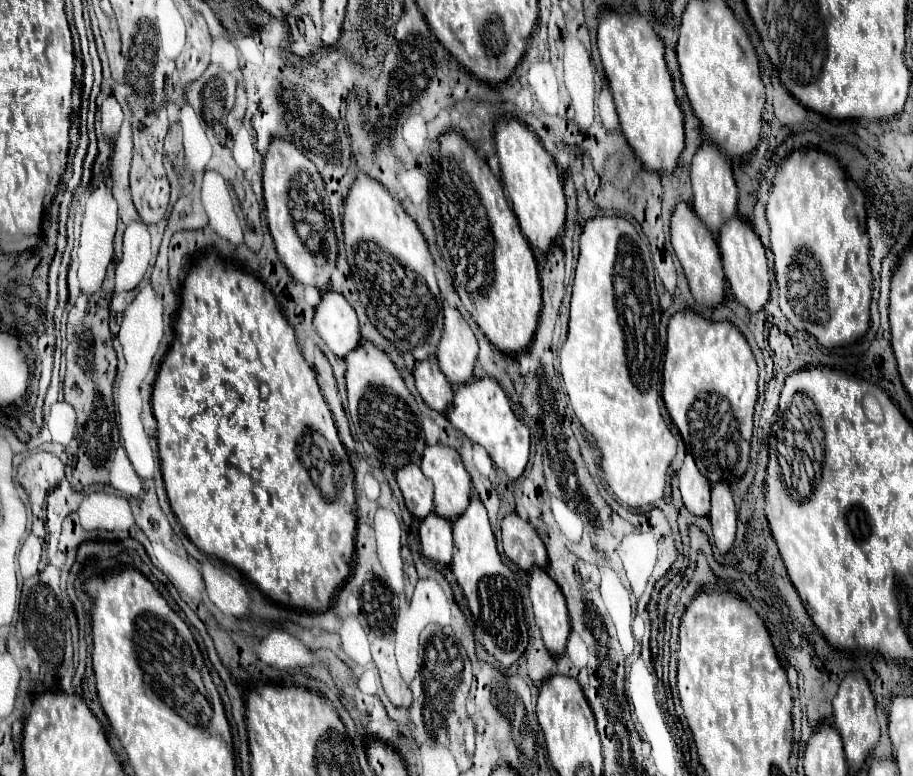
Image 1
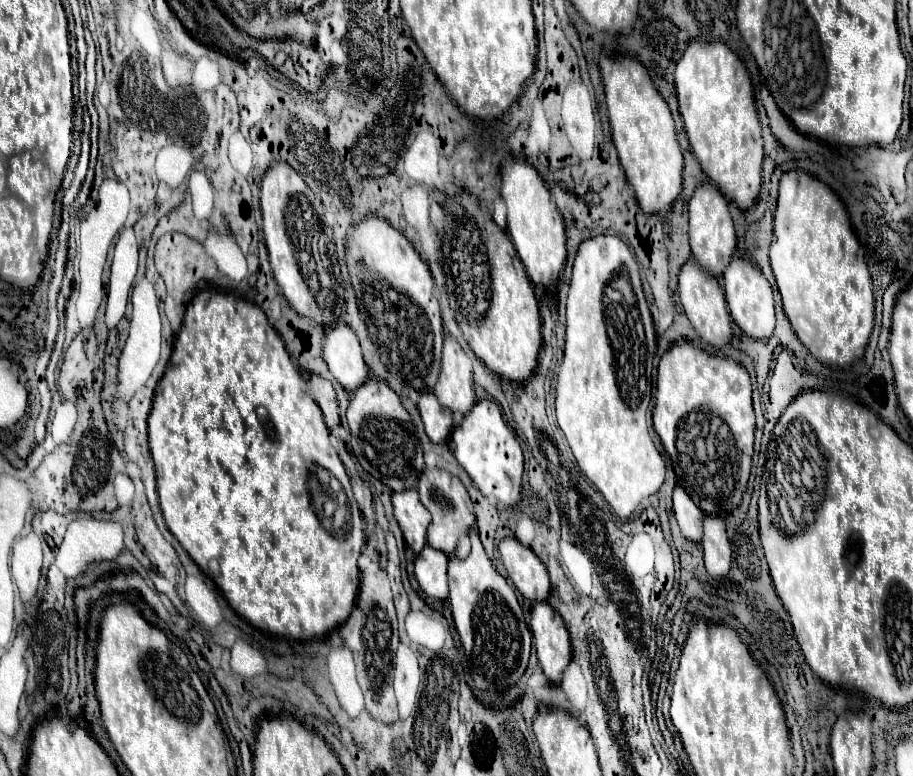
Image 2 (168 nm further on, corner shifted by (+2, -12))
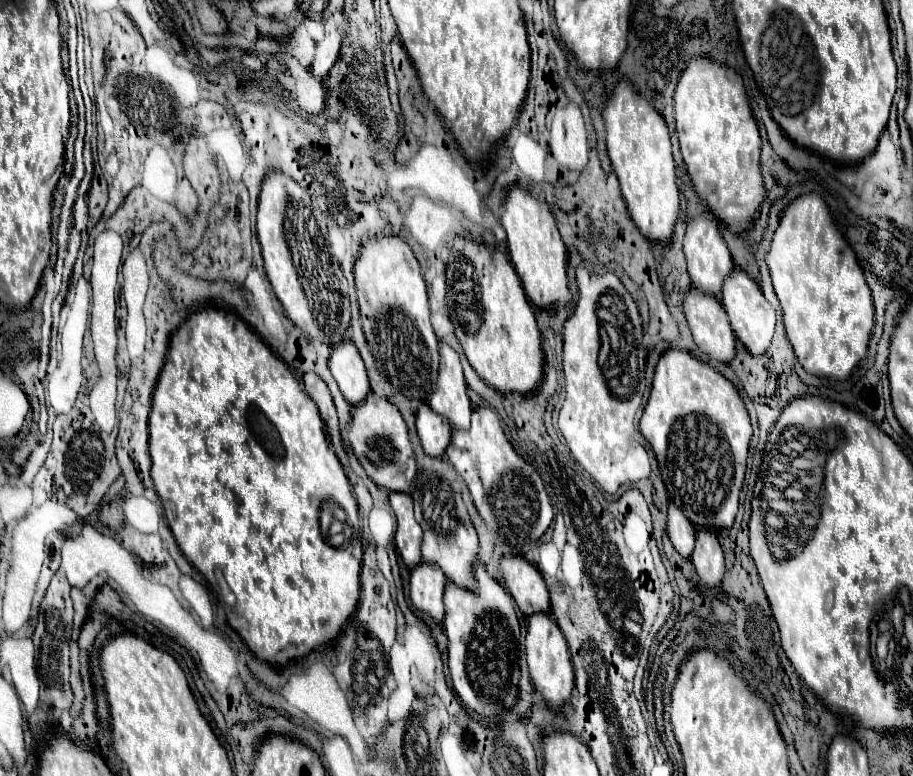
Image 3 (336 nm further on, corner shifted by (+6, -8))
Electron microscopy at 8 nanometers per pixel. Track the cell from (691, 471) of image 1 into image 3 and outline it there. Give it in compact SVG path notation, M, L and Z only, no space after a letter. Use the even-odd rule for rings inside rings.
M669 503L667 533L669 533L671 543L675 545L675 549L683 557L689 557L693 547L695 547L695 527L691 525L691 521L683 515L683 511L675 503Z

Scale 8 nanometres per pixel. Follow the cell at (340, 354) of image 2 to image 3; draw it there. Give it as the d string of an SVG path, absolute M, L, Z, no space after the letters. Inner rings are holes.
M341 339L333 345L329 357L329 369L343 393L343 397L355 405L369 395L369 379L363 367L363 359L349 339Z

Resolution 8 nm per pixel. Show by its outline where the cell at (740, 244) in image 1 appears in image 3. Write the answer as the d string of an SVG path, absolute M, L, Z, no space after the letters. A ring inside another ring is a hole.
M735 267L727 279L723 281L723 291L721 291L721 303L729 315L731 327L737 335L737 339L749 349L753 355L763 355L767 347L771 345L771 337L775 333L775 311L771 303L765 299L759 283L751 279L743 269Z

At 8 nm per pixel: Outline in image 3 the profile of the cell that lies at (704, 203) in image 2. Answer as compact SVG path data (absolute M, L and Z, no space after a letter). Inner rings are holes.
M705 211L703 215L695 217L687 225L687 233L685 233L685 241L683 241L683 251L685 251L685 257L687 257L687 269L689 269L693 287L697 287L697 289L701 289L701 291L705 291L709 295L719 297L723 279L733 269L733 261L731 261L731 253L727 249L727 243L725 243L723 235L721 235L719 221L717 221L717 217L713 213Z

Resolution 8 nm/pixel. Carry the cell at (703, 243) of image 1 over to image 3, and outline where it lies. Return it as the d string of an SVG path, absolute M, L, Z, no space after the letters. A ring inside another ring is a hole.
M691 287L685 293L683 311L697 347L709 357L729 363L735 355L735 333L723 305L713 295Z

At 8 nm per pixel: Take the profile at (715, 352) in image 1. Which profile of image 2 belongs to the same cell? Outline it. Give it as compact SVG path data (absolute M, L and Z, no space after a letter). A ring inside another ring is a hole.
M689 341L675 343L661 357L659 363L653 429L659 435L667 455L671 457L673 471L677 475L677 485L681 485L687 491L687 495L691 495L695 505L705 515L727 517L735 507L739 507L751 471L753 433L755 433L751 379L749 373L739 363L735 363L733 359L707 355Z

